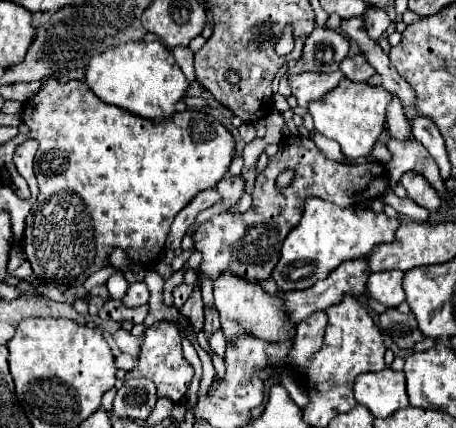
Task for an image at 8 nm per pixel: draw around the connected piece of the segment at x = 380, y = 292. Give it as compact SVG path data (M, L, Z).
M379 271L371 273L367 281L367 291L371 297L377 297L385 307L397 307L405 301L403 291L403 271Z

